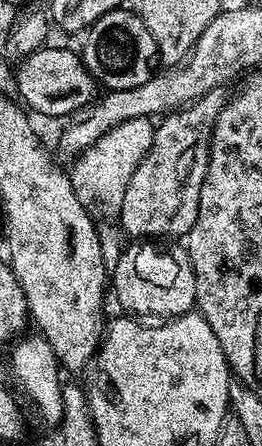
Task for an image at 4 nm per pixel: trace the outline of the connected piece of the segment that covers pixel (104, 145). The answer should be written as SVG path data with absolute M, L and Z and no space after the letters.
M147 118L125 121L115 125L105 136L99 137L74 159L75 164L69 170L70 182L83 206L95 208L97 205L111 210L119 208L130 177L155 141L154 127L154 123Z

